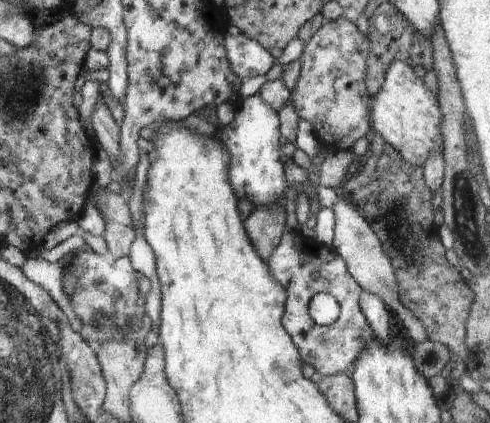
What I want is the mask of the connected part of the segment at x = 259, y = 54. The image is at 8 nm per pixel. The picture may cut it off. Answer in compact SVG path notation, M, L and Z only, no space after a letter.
M230 22L225 32L224 46L232 70L243 81L256 75L267 74L274 65L274 58L266 48L257 40L241 33Z

